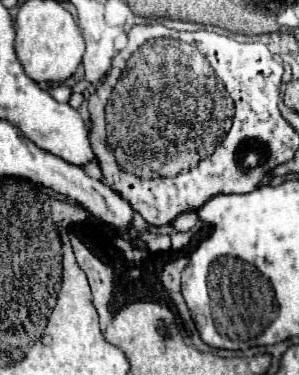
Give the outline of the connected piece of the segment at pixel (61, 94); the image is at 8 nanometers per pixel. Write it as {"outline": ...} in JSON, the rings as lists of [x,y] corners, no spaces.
{"outline":[[[52,85],[52,87],[48,87],[46,89],[56,101],[60,101],[60,103],[68,103],[68,99],[70,99],[70,89],[66,87],[66,85]]]}

